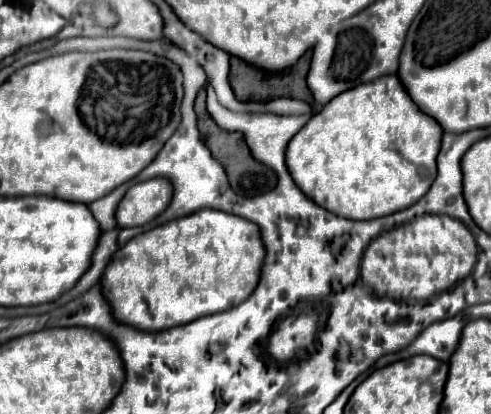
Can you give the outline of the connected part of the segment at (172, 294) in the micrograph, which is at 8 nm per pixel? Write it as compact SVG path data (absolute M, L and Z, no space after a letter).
M200 209L198 213L158 225L130 239L120 251L112 255L100 279L100 287L116 321L120 321L122 325L130 325L138 331L166 331L196 321L204 315L226 311L240 305L240 301L246 301L246 297L250 297L260 279L264 255L266 251L254 223L224 211Z

